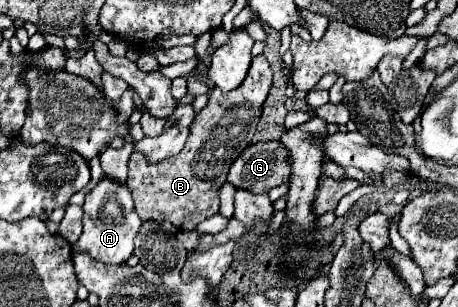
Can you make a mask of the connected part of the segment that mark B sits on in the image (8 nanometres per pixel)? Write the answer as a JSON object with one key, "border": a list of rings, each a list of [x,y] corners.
{"border":[[[256,56],[240,88],[232,92],[210,90],[210,102],[196,116],[184,150],[162,162],[150,162],[142,152],[132,152],[126,184],[132,190],[134,210],[142,220],[166,220],[180,230],[196,228],[202,220],[218,214],[218,190],[226,182],[230,164],[252,142],[262,104],[272,86],[272,70],[264,56]]]}

